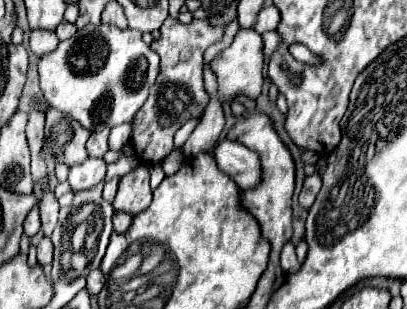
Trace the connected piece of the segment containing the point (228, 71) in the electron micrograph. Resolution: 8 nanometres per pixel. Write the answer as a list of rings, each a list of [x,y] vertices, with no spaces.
[[[240,30],[234,36],[234,42],[222,50],[212,62],[210,68],[216,74],[218,80],[218,92],[222,94],[224,102],[232,102],[238,94],[244,94],[246,98],[256,100],[262,92],[262,66],[264,66],[264,58],[262,58],[262,36],[258,32],[250,30]]]

